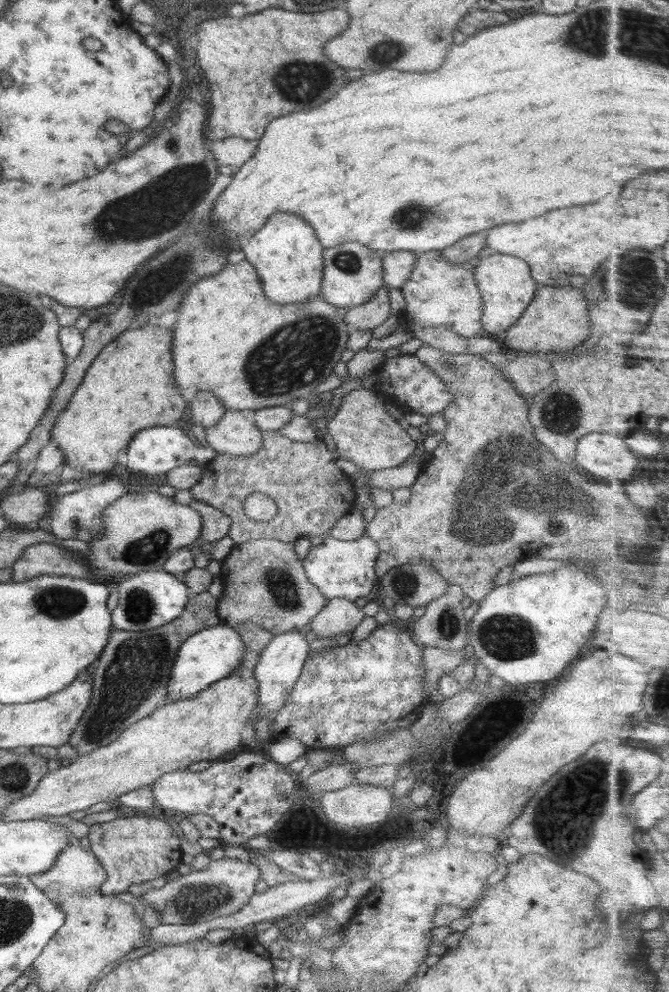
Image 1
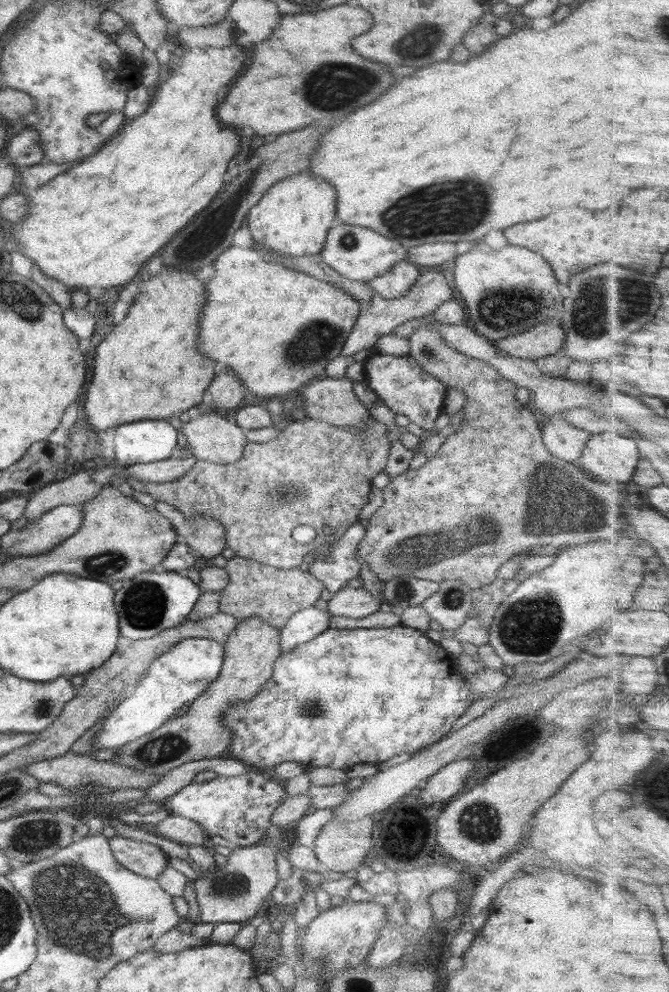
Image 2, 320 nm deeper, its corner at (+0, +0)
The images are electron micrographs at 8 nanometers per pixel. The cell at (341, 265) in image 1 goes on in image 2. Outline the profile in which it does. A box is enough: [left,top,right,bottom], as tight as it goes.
[319,223,407,282]

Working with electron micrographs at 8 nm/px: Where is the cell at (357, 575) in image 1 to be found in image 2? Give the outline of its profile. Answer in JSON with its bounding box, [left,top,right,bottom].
[308,521,366,592]

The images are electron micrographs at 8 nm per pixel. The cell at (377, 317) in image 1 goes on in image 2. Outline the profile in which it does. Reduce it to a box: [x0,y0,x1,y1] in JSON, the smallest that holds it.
[370,258,420,298]

